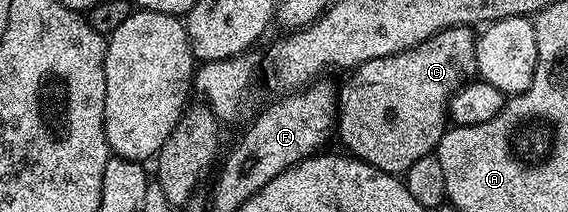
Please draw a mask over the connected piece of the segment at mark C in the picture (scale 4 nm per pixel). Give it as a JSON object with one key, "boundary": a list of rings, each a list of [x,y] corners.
{"boundary":[[[447,27],[435,33],[430,39],[427,39],[415,45],[406,51],[400,51],[394,55],[387,57],[379,57],[361,64],[352,72],[353,75],[346,81],[345,85],[341,85],[339,89],[339,139],[346,143],[350,152],[356,153],[365,162],[375,165],[381,171],[390,173],[404,173],[411,165],[415,165],[415,161],[419,161],[419,157],[427,157],[434,154],[439,145],[439,141],[445,136],[447,130],[447,120],[449,119],[449,101],[465,86],[467,76],[465,76],[465,27]]]}

